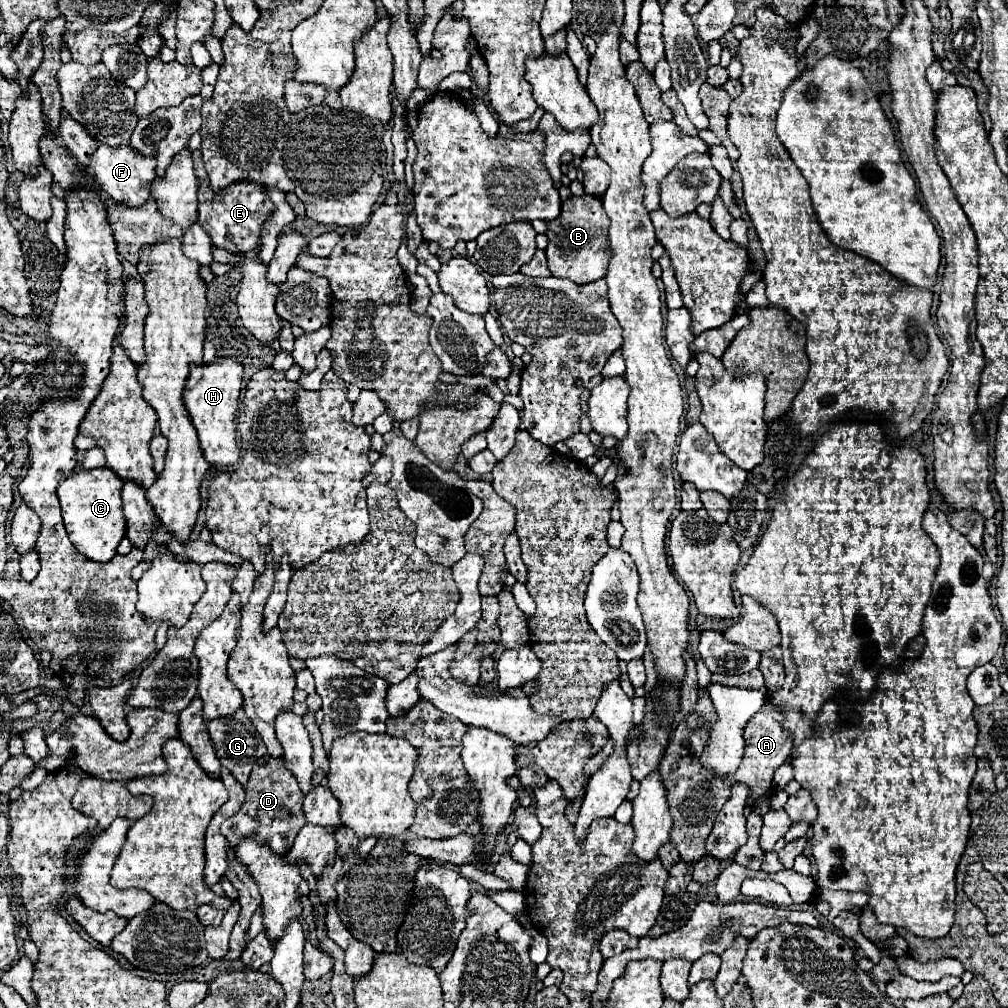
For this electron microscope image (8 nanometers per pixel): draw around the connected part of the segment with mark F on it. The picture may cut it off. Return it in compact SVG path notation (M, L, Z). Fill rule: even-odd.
M100 145L90 157L90 171L96 175L104 195L124 207L142 207L150 197L150 183L156 179L152 157L138 157L130 145L120 145L116 149Z

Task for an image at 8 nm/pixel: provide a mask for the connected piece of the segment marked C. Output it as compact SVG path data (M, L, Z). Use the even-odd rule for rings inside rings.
M80 469L58 485L58 499L62 507L62 519L70 541L90 561L106 563L116 555L118 543L126 535L126 519L122 513L122 487L124 481L110 473L110 469Z

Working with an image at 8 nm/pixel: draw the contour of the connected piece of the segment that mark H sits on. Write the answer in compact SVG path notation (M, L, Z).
M216 357L210 365L192 365L186 385L184 385L184 407L190 421L198 431L198 441L204 459L216 467L224 469L236 465L240 459L240 449L236 445L236 415L238 415L238 397L242 387L242 365L232 357Z

